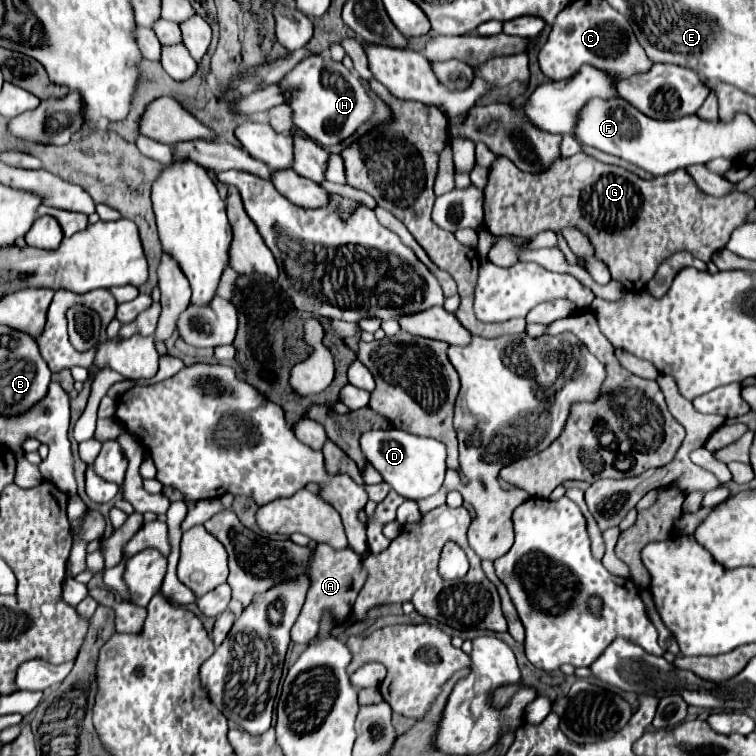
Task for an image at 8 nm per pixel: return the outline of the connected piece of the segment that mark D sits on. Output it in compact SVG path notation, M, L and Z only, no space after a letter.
M372 430L362 434L360 438L366 460L382 474L384 482L388 482L400 496L410 500L424 500L436 494L444 482L446 474L446 448L440 440L422 438L408 434L404 430Z

